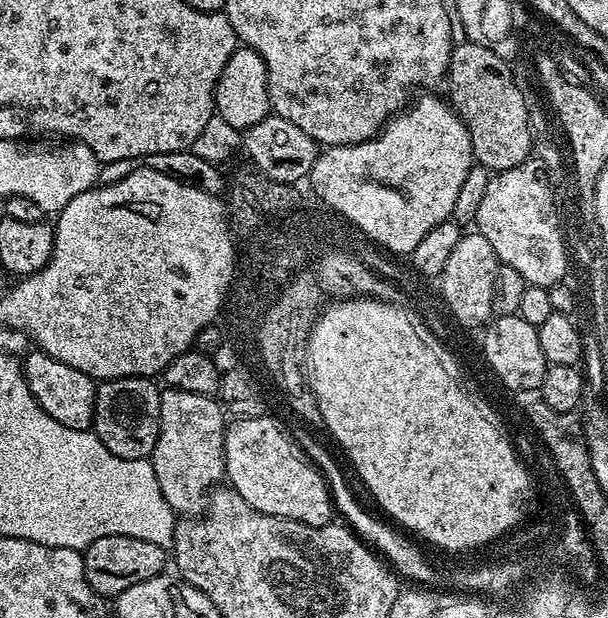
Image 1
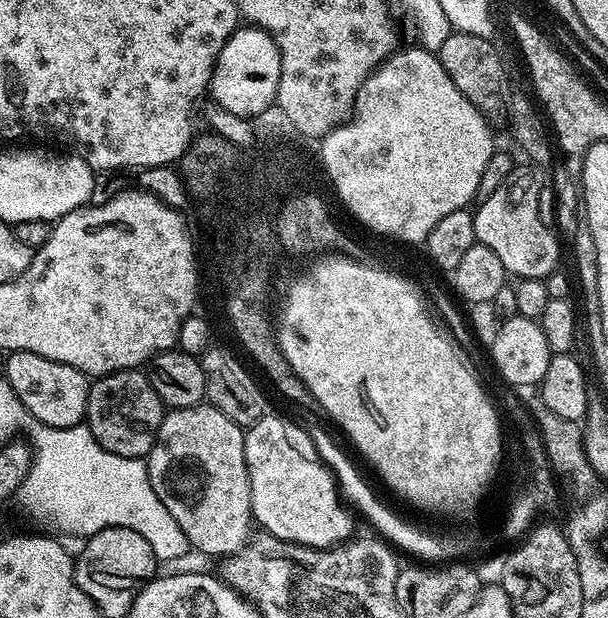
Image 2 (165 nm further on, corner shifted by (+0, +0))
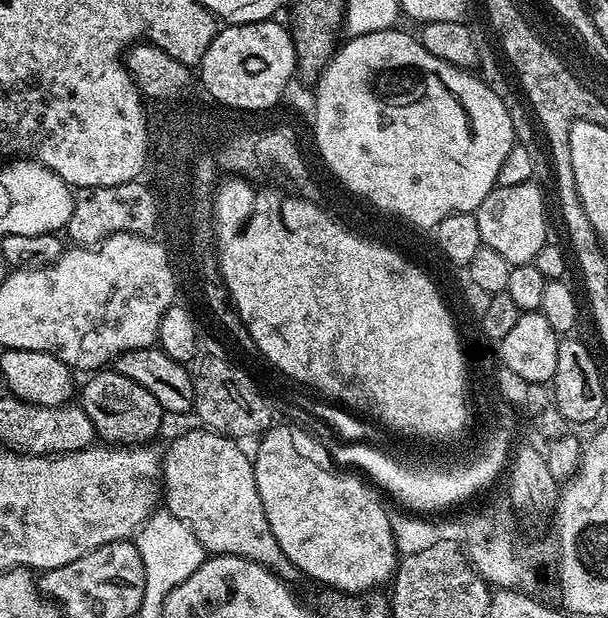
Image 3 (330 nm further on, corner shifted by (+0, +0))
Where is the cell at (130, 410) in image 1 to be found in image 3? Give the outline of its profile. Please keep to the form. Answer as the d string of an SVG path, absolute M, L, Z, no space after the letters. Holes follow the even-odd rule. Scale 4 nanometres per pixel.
M96 370L89 376L92 377L85 382L84 389L79 389L78 403L86 410L86 418L94 422L97 437L108 446L144 446L152 442L166 419L158 398L115 370Z

